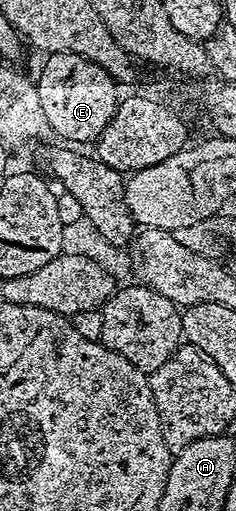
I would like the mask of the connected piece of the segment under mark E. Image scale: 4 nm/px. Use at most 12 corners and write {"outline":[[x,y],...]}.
{"outline":[[52,54],[35,83],[50,129],[97,141],[117,81],[79,54]]}

